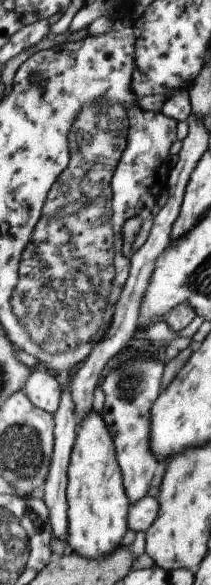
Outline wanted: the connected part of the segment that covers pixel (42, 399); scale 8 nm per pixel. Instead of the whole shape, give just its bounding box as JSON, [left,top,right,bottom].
[23,368,63,414]

